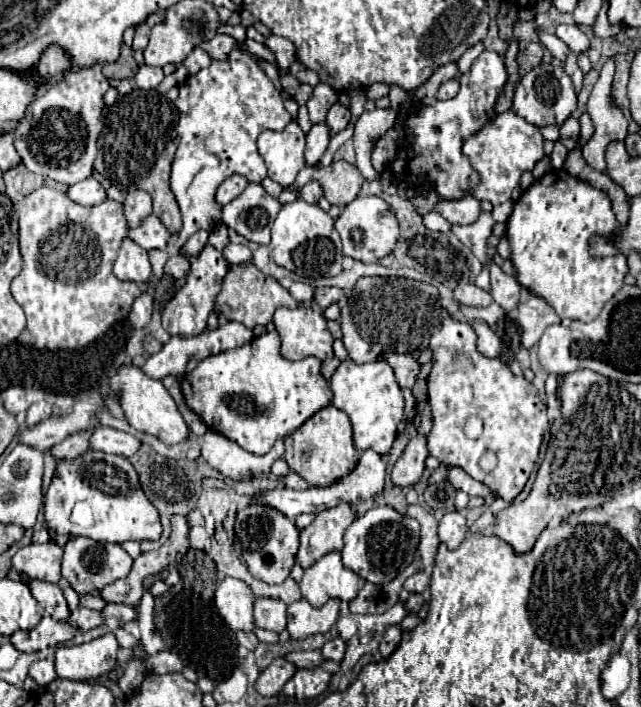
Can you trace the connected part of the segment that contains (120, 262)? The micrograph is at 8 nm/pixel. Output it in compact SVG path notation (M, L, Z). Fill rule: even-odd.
M123 239L119 255L113 265L113 273L121 281L133 281L137 285L147 283L151 277L151 265L149 265L147 251L139 247L135 241Z

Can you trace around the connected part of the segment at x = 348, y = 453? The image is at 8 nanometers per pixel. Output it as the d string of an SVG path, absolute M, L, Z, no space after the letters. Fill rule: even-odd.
M333 405L317 411L309 421L305 421L305 425L301 425L301 429L297 429L297 433L293 433L293 437L285 439L283 459L311 487L329 487L337 483L339 479L349 475L359 461L359 451L353 443L353 429L349 417Z

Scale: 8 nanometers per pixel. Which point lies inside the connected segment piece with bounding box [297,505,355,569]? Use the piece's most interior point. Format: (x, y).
(325, 534)

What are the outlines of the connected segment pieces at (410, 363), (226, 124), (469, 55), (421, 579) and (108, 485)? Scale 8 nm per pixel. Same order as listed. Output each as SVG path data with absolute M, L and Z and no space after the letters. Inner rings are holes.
M391 353L385 357L385 361L389 361L389 365L393 367L397 383L401 385L401 389L413 389L415 379L421 371L421 363L411 353L403 353L403 355Z
M233 49L225 61L211 61L207 69L201 69L199 73L187 77L187 81L179 87L179 97L175 99L175 107L179 109L179 147L175 153L173 169L171 169L171 191L179 203L181 215L183 215L183 229L179 231L177 249L185 245L185 241L199 229L211 231L215 225L221 223L221 205L215 199L217 187L233 173L245 175L251 183L261 183L267 175L267 167L263 165L263 159L257 151L257 137L271 129L271 131L283 131L291 121L291 113L283 107L281 95L273 81L267 77L267 73L259 67L257 61L253 61L249 55L241 53L239 49Z
M479 41L477 45L469 47L469 49L459 57L459 61L457 61L457 65L459 65L459 73L467 73L469 67L471 67L471 63L477 59L477 55L479 55L483 49L485 49L485 45L483 45L481 41Z
M417 571L415 575L411 575L405 585L403 585L409 593L423 593L429 587L429 577L423 571Z
M89 451L85 457L61 461L45 495L47 527L59 535L83 535L101 543L159 541L163 533L157 507L145 497L139 475L129 459Z

